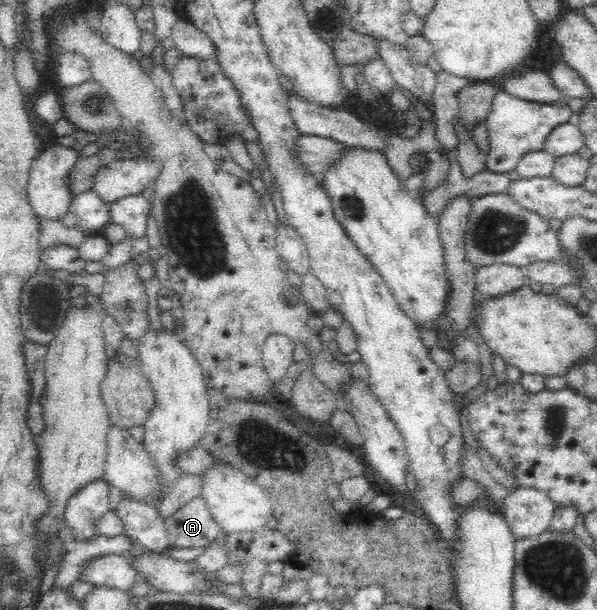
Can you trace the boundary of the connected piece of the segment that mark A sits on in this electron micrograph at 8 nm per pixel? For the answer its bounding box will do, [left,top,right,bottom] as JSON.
[164,496,222,548]

